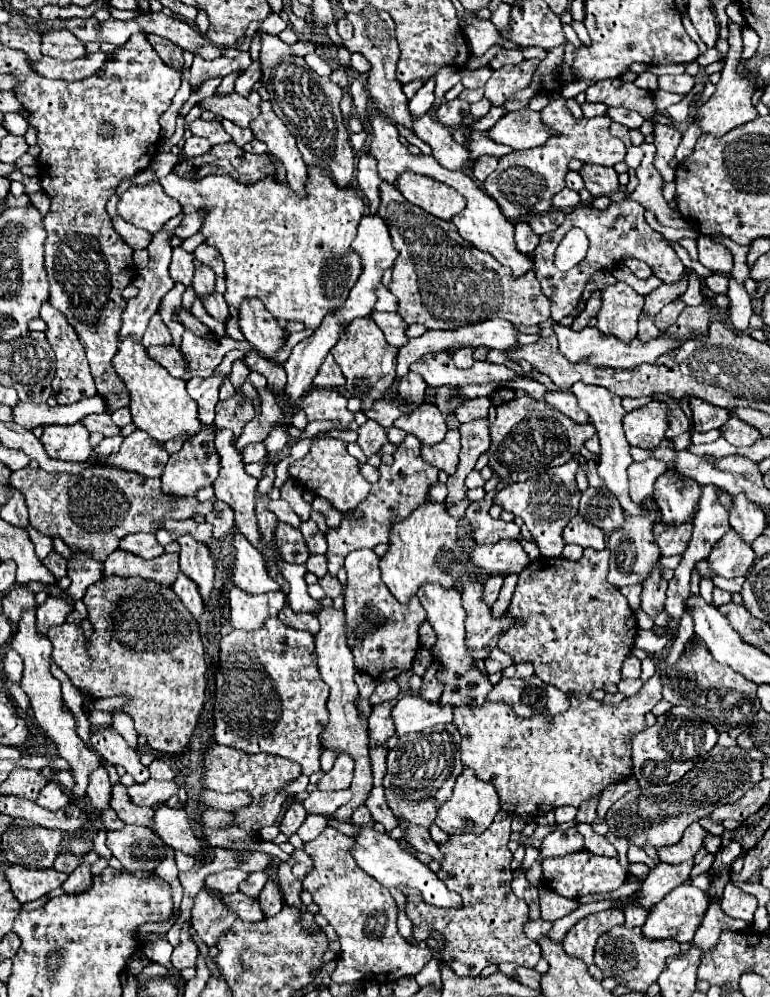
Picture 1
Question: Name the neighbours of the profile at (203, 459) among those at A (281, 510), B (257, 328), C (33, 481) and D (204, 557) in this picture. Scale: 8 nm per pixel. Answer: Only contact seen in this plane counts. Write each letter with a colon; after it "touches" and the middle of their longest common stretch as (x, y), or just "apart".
A: apart
B: apart
C: touches (171, 494)
D: apart

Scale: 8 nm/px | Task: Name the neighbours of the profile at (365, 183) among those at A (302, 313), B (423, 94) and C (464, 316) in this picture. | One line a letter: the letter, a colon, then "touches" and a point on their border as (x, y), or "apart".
A: touches (366, 204)
B: apart
C: touches (379, 197)

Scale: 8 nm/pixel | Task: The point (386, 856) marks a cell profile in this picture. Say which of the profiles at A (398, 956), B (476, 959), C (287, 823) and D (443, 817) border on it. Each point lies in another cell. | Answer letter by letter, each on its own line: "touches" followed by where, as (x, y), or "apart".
A: touches (362, 867)
B: touches (446, 888)
C: apart
D: apart

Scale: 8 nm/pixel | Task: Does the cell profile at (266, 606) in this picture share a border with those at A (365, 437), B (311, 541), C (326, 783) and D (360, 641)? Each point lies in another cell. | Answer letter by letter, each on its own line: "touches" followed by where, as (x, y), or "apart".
A: apart
B: apart
C: apart
D: apart

